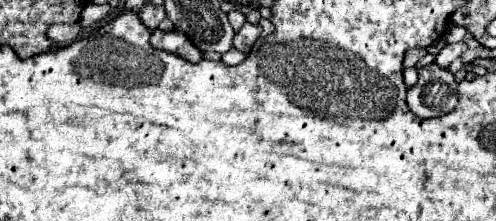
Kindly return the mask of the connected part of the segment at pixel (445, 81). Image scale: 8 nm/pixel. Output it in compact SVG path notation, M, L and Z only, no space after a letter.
M430 64L430 66L422 66L418 68L418 82L416 86L408 88L408 108L420 116L420 118L438 118L444 116L448 112L452 112L452 108L456 106L456 80L454 74L448 68L440 68L438 64Z

